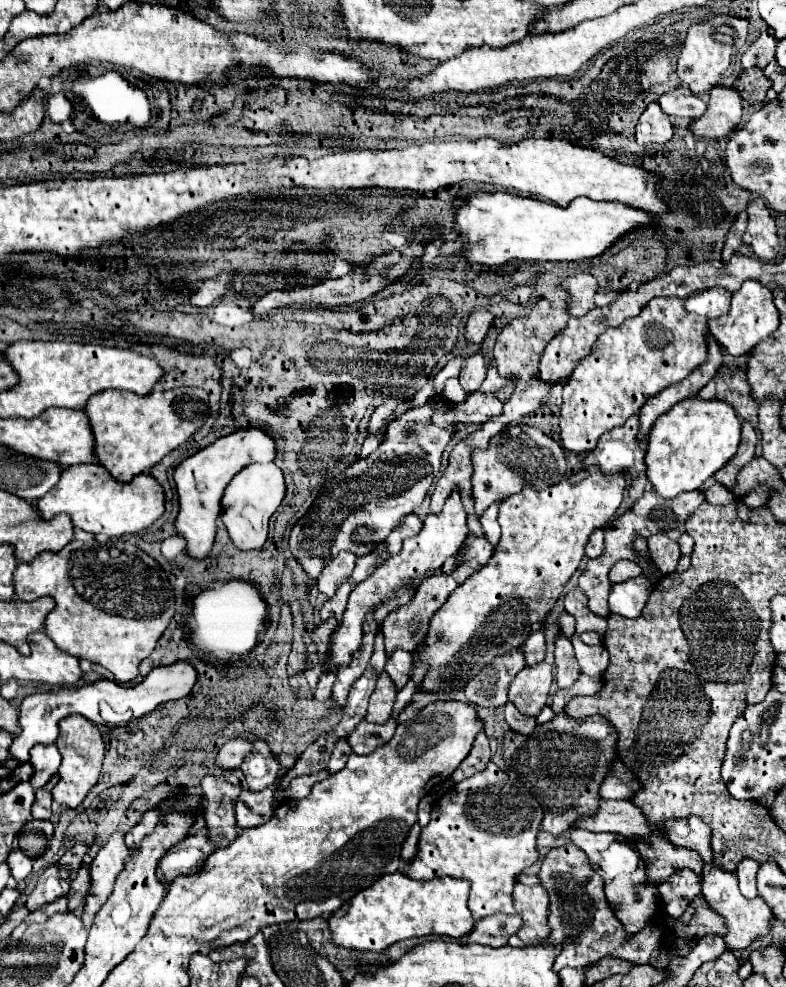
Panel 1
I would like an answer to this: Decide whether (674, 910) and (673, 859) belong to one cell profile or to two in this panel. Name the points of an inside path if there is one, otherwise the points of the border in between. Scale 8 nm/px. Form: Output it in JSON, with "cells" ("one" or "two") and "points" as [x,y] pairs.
{"cells":"two","points":[[659,884],[666,881],[670,875],[674,875],[680,869],[685,868],[692,869],[694,873],[701,876]]}

